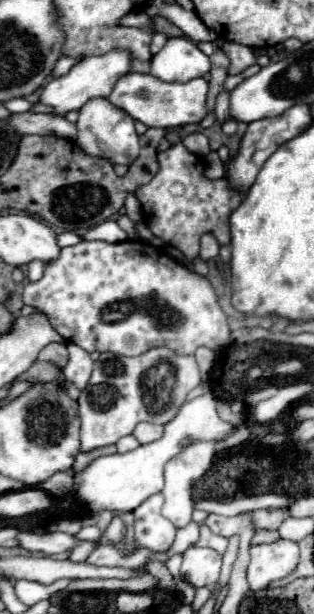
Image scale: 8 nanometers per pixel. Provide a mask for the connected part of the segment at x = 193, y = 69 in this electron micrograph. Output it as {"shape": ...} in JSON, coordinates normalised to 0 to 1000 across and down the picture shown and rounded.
{"shape":[[[548,60],[478,96],[478,122],[529,135],[592,135],[669,116],[669,96],[631,80],[611,64]]]}

